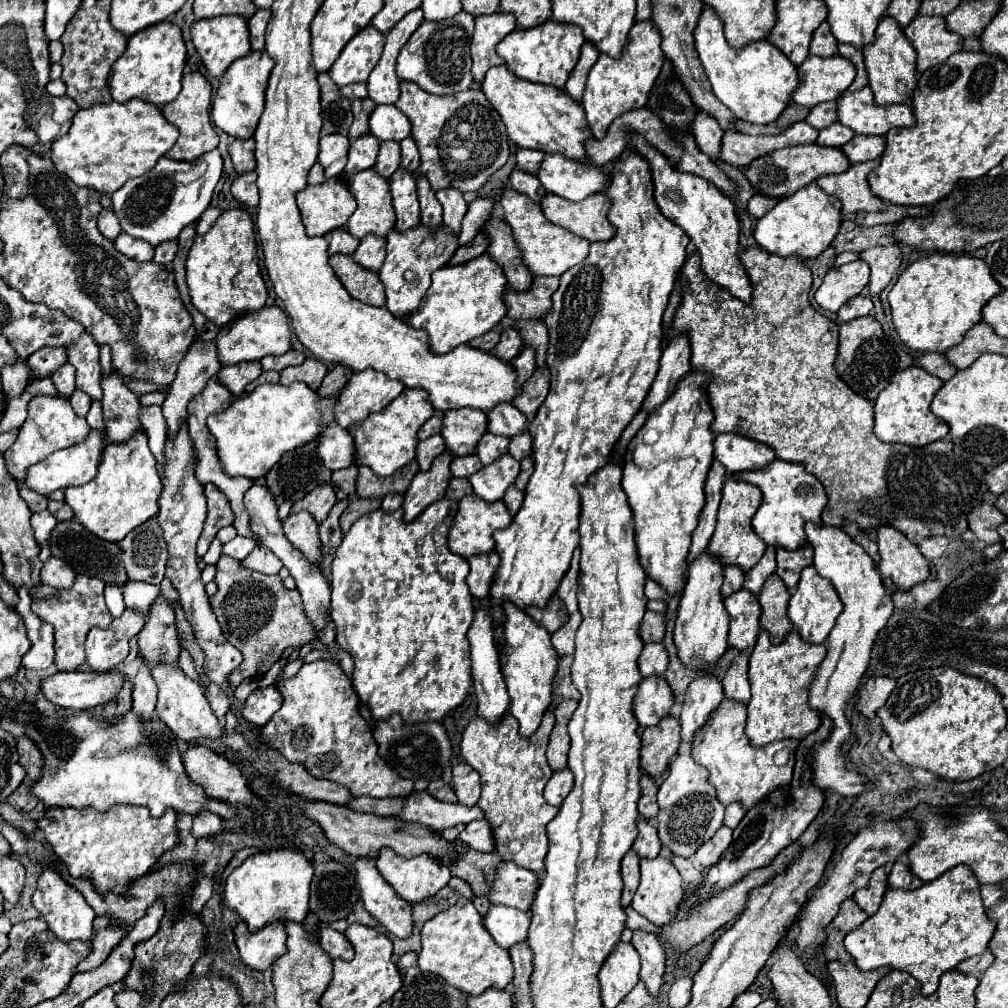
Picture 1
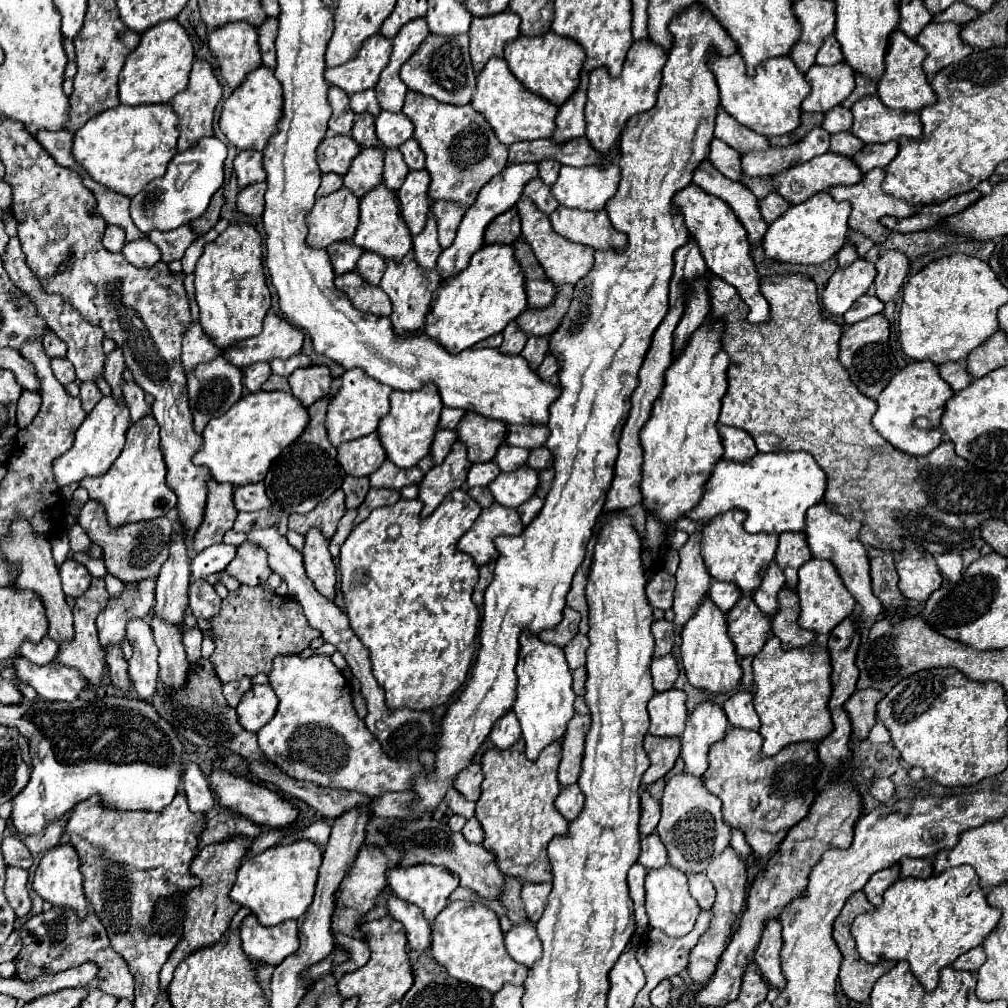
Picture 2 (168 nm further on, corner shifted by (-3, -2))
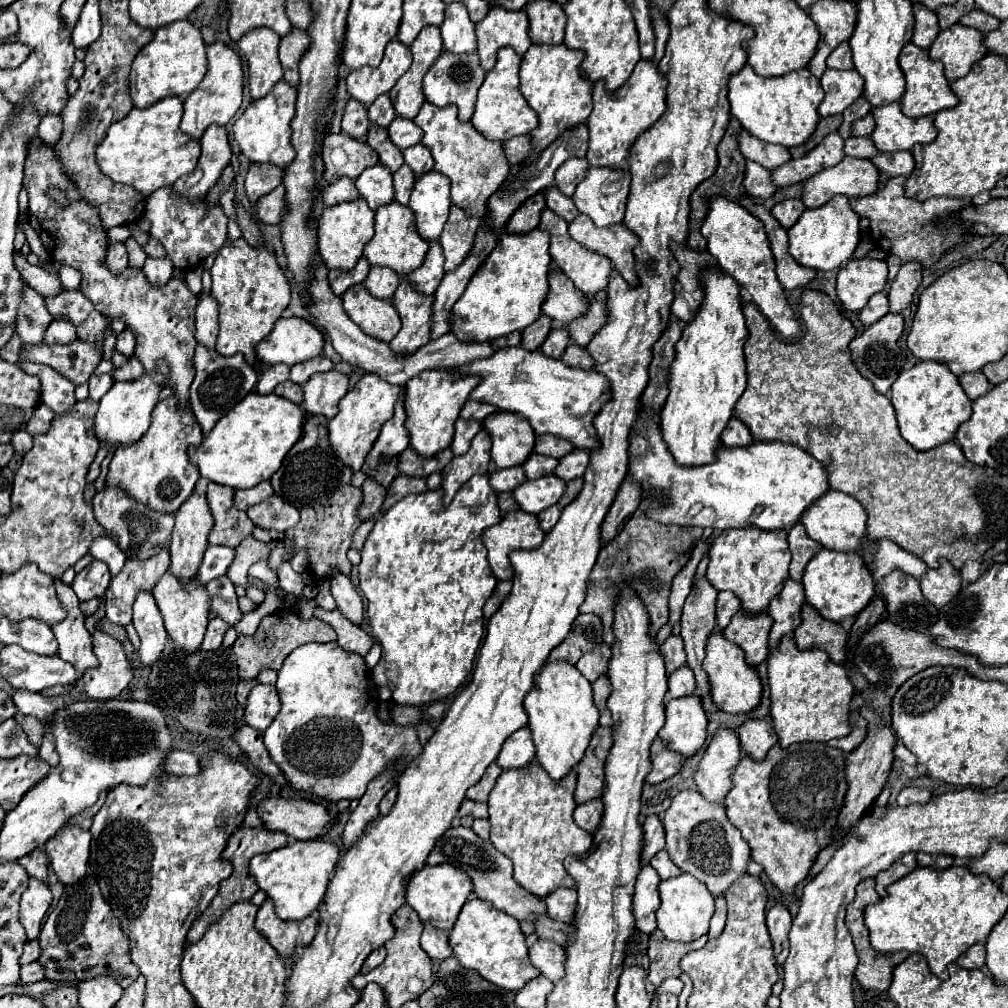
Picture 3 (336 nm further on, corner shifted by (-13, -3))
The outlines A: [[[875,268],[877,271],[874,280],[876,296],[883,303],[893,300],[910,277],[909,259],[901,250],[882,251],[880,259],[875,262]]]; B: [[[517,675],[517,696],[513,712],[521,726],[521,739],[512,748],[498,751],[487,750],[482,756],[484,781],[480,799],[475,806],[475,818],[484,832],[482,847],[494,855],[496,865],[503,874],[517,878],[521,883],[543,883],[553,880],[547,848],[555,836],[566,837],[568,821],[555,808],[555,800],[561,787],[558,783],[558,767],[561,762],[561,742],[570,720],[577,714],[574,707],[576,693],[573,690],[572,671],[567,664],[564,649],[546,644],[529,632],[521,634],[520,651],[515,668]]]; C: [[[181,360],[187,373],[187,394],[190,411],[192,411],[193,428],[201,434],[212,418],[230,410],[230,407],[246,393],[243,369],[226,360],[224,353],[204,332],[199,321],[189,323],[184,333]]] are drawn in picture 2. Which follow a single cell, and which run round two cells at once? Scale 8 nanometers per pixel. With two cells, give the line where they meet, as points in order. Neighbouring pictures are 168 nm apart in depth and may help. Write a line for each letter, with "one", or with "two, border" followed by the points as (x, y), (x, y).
A: one
B: two, border (522, 738), (524, 755), (532, 761), (536, 760), (551, 743), (560, 742)
C: two, border (221, 353), (208, 361), (199, 362), (187, 373)

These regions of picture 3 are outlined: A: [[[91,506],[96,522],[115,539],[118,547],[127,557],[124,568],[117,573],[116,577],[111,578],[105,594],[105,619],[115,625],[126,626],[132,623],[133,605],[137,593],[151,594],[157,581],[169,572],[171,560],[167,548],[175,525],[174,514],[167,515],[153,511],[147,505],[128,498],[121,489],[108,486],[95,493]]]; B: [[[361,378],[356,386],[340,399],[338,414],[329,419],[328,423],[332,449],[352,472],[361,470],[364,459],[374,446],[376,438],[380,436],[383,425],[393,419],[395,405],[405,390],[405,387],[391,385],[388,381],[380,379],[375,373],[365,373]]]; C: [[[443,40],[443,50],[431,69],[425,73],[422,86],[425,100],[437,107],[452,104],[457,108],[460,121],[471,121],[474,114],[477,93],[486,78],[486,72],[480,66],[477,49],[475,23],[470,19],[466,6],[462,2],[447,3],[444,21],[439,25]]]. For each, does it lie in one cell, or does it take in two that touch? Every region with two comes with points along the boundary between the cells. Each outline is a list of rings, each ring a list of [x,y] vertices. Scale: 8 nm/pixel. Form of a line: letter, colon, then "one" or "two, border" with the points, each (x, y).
A: two, border (166, 549), (161, 549), (146, 560), (134, 557), (127, 558)
B: one
C: two, border (443, 49), (458, 53), (474, 52)

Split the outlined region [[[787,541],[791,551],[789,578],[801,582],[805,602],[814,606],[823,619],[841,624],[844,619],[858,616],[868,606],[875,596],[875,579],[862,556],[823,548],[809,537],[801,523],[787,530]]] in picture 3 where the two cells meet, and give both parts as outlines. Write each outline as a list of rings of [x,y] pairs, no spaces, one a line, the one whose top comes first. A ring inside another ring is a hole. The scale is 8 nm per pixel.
[[[801,523],[787,530],[787,541],[791,551],[789,578],[802,582],[805,567],[813,557],[822,552],[823,547],[809,537],[806,528]]]
[[[826,548],[813,557],[805,567],[801,582],[805,602],[816,608],[817,613],[828,621],[841,624],[844,619],[858,616],[875,596],[875,579],[864,558],[856,553],[840,553]]]

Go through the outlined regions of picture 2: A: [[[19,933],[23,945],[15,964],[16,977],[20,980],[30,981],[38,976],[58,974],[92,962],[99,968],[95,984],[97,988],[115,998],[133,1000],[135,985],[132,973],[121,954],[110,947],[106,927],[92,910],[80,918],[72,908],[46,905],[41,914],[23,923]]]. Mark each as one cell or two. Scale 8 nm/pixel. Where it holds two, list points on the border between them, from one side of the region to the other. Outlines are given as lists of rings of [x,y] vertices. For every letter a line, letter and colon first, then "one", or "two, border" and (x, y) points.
A: one

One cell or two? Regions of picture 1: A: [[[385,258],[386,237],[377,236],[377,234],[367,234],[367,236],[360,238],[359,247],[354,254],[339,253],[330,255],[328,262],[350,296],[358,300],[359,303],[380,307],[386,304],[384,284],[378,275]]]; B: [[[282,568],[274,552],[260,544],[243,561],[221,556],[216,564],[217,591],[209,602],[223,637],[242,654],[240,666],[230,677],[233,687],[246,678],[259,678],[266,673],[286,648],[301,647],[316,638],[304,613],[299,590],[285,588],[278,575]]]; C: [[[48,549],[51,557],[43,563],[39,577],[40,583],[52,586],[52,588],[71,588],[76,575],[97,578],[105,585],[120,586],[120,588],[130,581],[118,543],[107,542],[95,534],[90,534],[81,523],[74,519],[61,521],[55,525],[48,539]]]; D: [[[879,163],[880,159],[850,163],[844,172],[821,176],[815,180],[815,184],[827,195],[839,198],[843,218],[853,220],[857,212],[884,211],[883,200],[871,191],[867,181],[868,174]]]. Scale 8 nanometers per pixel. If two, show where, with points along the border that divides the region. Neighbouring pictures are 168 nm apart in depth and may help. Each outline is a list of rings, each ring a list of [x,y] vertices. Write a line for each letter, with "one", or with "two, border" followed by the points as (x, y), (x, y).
A: two, border (352, 255), (354, 261), (366, 269), (372, 269), (377, 273)
B: two, border (242, 561), (245, 566), (259, 572), (277, 575)
C: two, border (51, 556), (62, 559), (76, 574)
D: one

